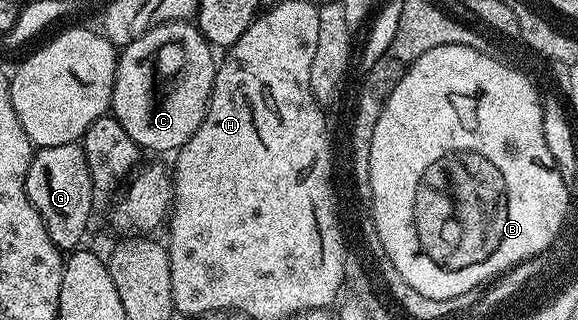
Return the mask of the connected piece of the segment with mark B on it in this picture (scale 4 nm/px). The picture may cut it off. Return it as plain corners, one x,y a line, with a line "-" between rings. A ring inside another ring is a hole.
443,46
426,52
426,56
418,56
418,60
398,80
394,92
386,100
382,108
382,116
378,116
378,124
374,124
374,136
370,140
370,160
368,161
369,192
371,194
371,219
380,237
382,248
391,262
391,269
400,273
400,278
407,289
420,292
423,297
430,297
435,304
450,300
452,295
462,294
485,285
483,274
493,274
497,268
510,260
523,258
526,252
538,249
538,244
546,240
546,236
554,232
559,225
559,209
562,206
562,188
558,183
557,166
550,150
546,146
543,135
542,94
532,87
523,69
504,70
504,66
496,66
496,62
488,62
488,58
480,58
474,48
461,46

